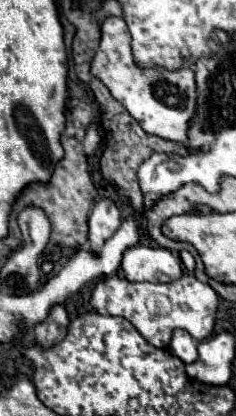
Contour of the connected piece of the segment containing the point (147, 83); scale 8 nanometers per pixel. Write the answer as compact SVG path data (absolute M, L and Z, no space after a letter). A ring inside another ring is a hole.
M106 17L106 21L102 23L102 39L92 63L92 73L110 89L112 97L122 103L126 107L126 111L140 123L140 127L148 133L148 135L156 135L160 139L166 141L174 141L174 143L184 143L186 141L186 131L188 131L188 123L194 117L196 111L196 81L194 81L194 71L190 67L180 67L180 69L164 69L164 67L140 67L134 61L132 55L132 37L130 31L124 23L122 17Z

